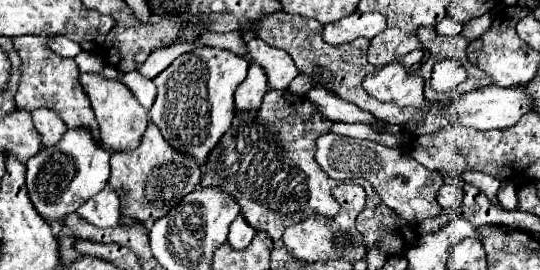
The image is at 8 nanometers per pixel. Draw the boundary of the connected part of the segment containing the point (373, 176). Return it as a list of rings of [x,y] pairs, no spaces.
[[[322,134],[316,142],[316,162],[322,166],[322,170],[334,178],[334,180],[352,180],[362,178],[372,184],[372,188],[380,194],[382,202],[390,206],[398,216],[404,220],[418,224],[424,218],[438,216],[442,212],[442,206],[436,202],[437,189],[444,184],[440,173],[418,164],[406,150],[400,148],[388,148],[378,142],[370,140],[356,140],[350,136],[338,136],[338,134]]]

